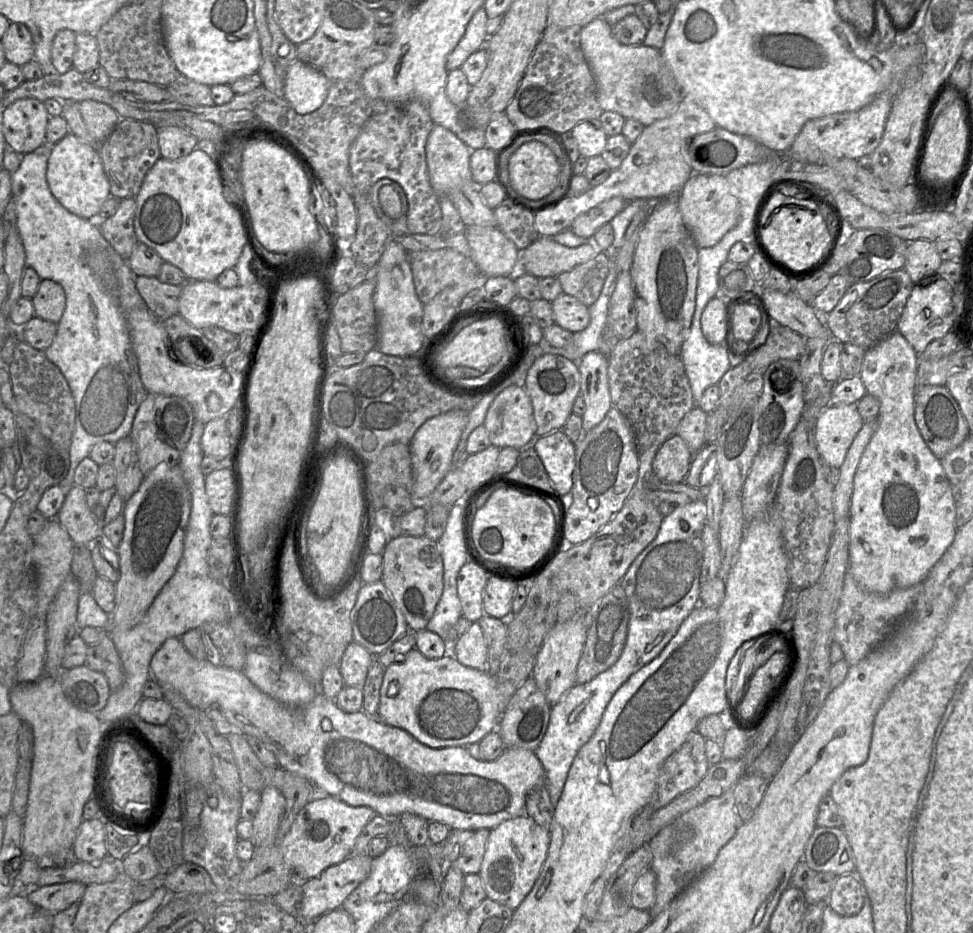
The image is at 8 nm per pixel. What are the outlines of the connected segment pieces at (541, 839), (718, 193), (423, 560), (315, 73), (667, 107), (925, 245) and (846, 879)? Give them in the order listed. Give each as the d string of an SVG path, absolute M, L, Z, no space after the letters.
M527 815L503 821L490 830L479 876L486 897L515 911L532 890L545 862L550 830L536 824Z
M693 173L677 194L683 221L698 248L715 246L739 222L739 202L732 194L726 175Z
M424 536L390 537L384 550L381 581L404 615L410 631L418 632L434 614L443 591L443 560L437 541Z
M296 59L287 69L283 97L295 112L306 115L322 106L329 84L317 69Z
M603 17L582 27L580 45L596 82L598 103L604 111L616 112L646 127L669 116L683 99L684 94L661 51L645 45L619 43Z
M916 240L907 244L907 258L904 265L914 284L927 275L936 274L942 264L935 243L929 240Z
M851 876L837 877L826 900L833 911L845 917L858 914L865 902L865 886Z

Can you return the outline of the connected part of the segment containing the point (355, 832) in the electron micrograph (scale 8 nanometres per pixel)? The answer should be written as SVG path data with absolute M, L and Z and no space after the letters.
M332 796L306 804L279 845L283 859L292 869L295 880L310 880L326 868L349 857L357 837L375 815L377 813L370 807L353 807Z

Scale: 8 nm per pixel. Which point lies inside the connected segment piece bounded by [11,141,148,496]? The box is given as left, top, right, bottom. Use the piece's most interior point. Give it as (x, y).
(92, 348)

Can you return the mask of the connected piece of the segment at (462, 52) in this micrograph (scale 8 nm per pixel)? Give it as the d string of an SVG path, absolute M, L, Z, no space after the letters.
M479 8L469 21L465 33L453 51L447 56L448 72L460 69L466 59L477 50L484 47L487 41L486 23L488 17L485 8Z

